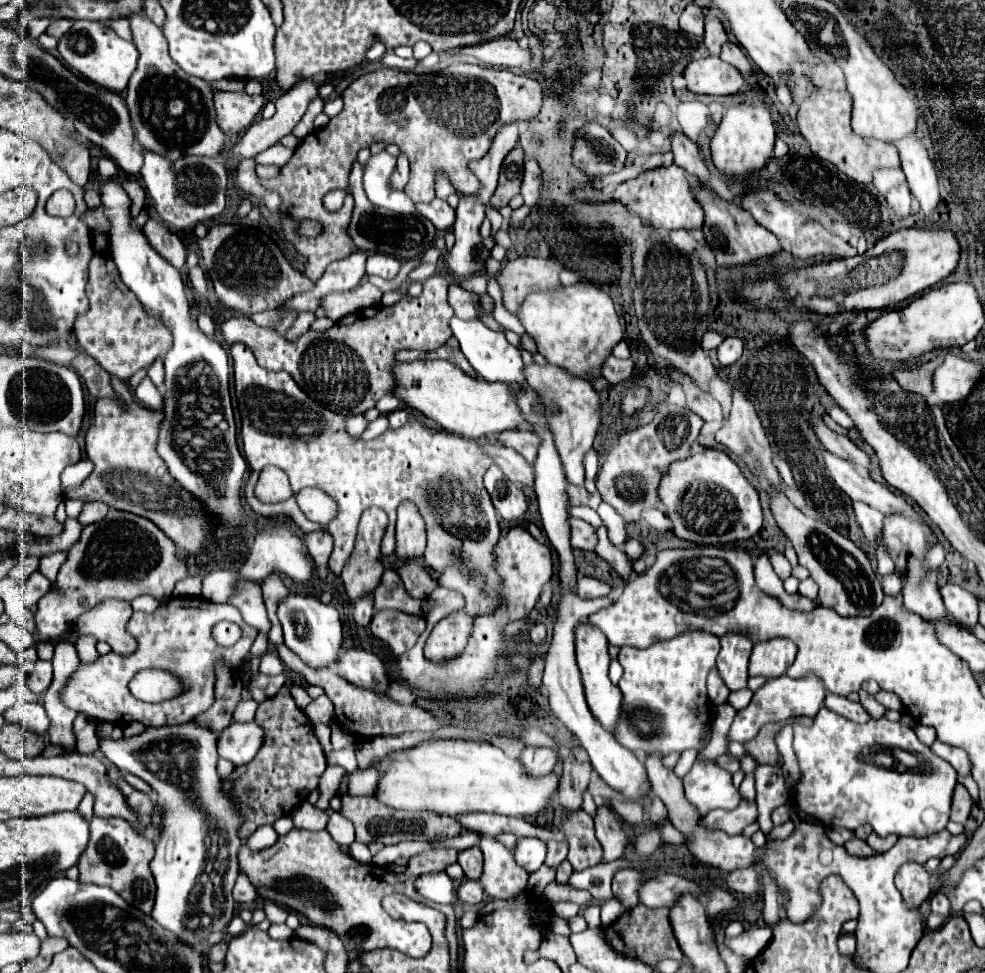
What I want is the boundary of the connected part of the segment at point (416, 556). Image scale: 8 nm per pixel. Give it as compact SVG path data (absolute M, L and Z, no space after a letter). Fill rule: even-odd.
M404 502L398 508L398 522L396 522L396 552L394 556L400 562L420 560L426 546L426 530L424 520L416 512L414 504Z

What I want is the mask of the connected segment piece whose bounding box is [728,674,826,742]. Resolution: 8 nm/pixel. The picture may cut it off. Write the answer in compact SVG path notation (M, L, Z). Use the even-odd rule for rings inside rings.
M786 674L770 678L760 690L754 692L752 702L736 714L728 738L736 742L748 742L758 734L760 726L764 726L766 722L788 720L790 716L816 716L824 704L824 698L826 698L826 688L816 674L808 674L802 678L790 678Z

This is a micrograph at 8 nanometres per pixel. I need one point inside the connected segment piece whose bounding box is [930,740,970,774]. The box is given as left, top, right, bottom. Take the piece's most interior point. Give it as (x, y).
(958, 759)

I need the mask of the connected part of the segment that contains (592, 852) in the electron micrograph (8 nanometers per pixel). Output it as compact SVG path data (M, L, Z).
M556 808L554 826L568 836L570 842L568 860L576 872L600 864L602 848L594 834L594 820L584 810L580 810L572 818L564 818L560 808Z

